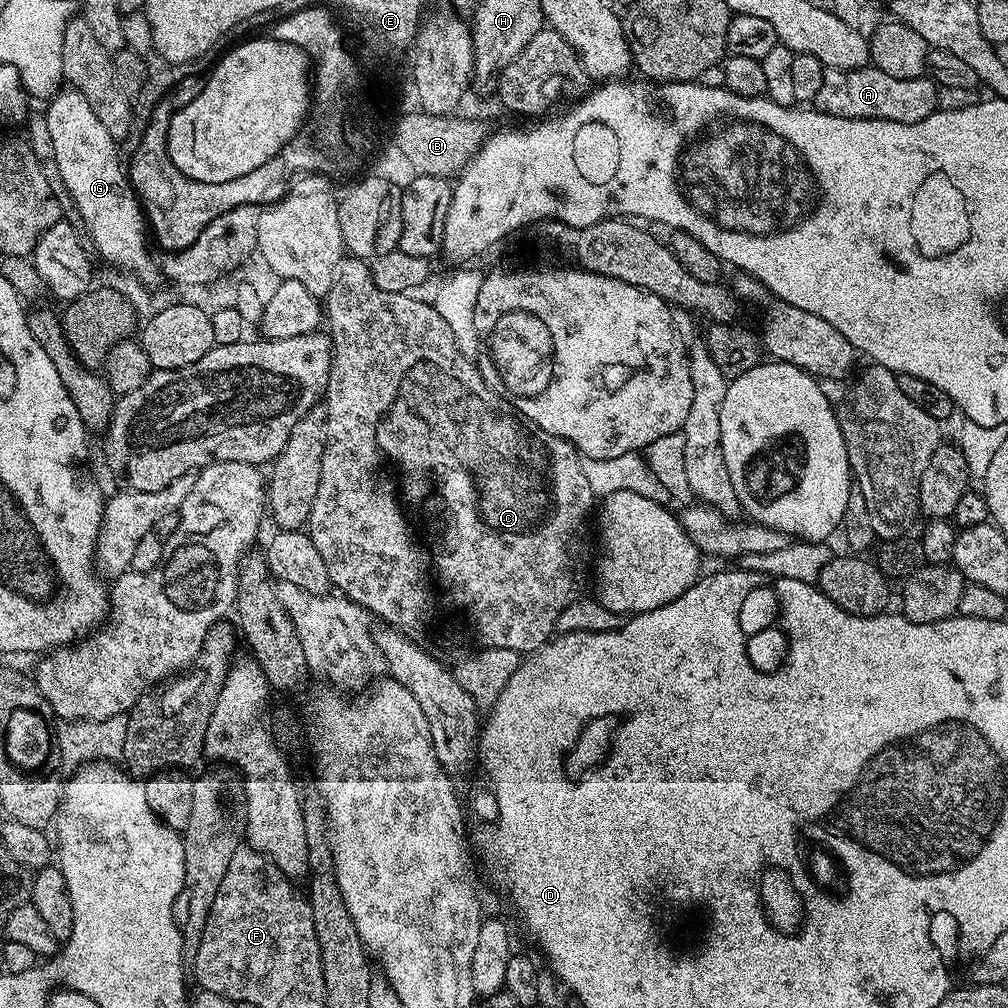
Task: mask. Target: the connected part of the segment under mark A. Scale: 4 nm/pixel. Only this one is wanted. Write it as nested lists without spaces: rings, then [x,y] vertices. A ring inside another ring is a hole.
[[[875,66],[855,68],[847,72],[830,68],[820,78],[814,97],[815,111],[825,112],[838,118],[862,118],[863,120],[893,120],[894,122],[918,122],[931,112],[937,111],[938,88],[931,79],[903,80],[882,74]]]

